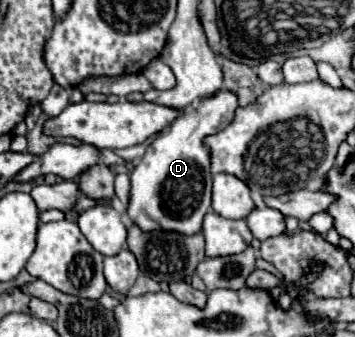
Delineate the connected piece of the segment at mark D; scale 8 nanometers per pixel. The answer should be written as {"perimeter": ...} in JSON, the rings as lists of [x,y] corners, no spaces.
{"perimeter":[[[220,90],[178,114],[170,132],[160,134],[152,144],[148,144],[140,164],[130,172],[130,202],[126,216],[134,226],[144,232],[164,230],[198,234],[202,230],[202,220],[210,210],[212,194],[210,152],[202,144],[202,138],[220,132],[232,120],[236,108],[236,96],[228,90]]]}

